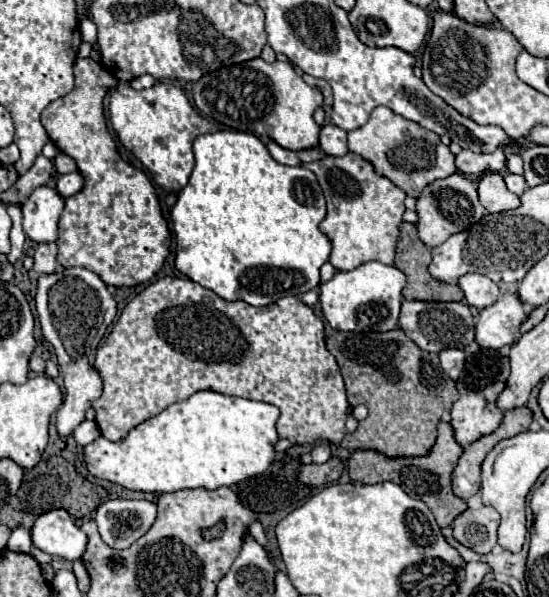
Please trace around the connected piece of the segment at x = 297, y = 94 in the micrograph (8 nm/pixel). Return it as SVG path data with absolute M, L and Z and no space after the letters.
M261 58L231 66L231 68L223 68L211 74L205 74L203 78L199 78L195 82L193 88L193 102L195 106L209 118L213 118L215 122L231 128L231 130L239 130L239 132L249 132L255 136L265 136L275 140L281 148L287 150L307 150L307 148L317 148L319 146L319 130L321 126L313 120L313 112L323 104L323 94L305 84L303 78L291 68L289 62L273 62L267 64Z

